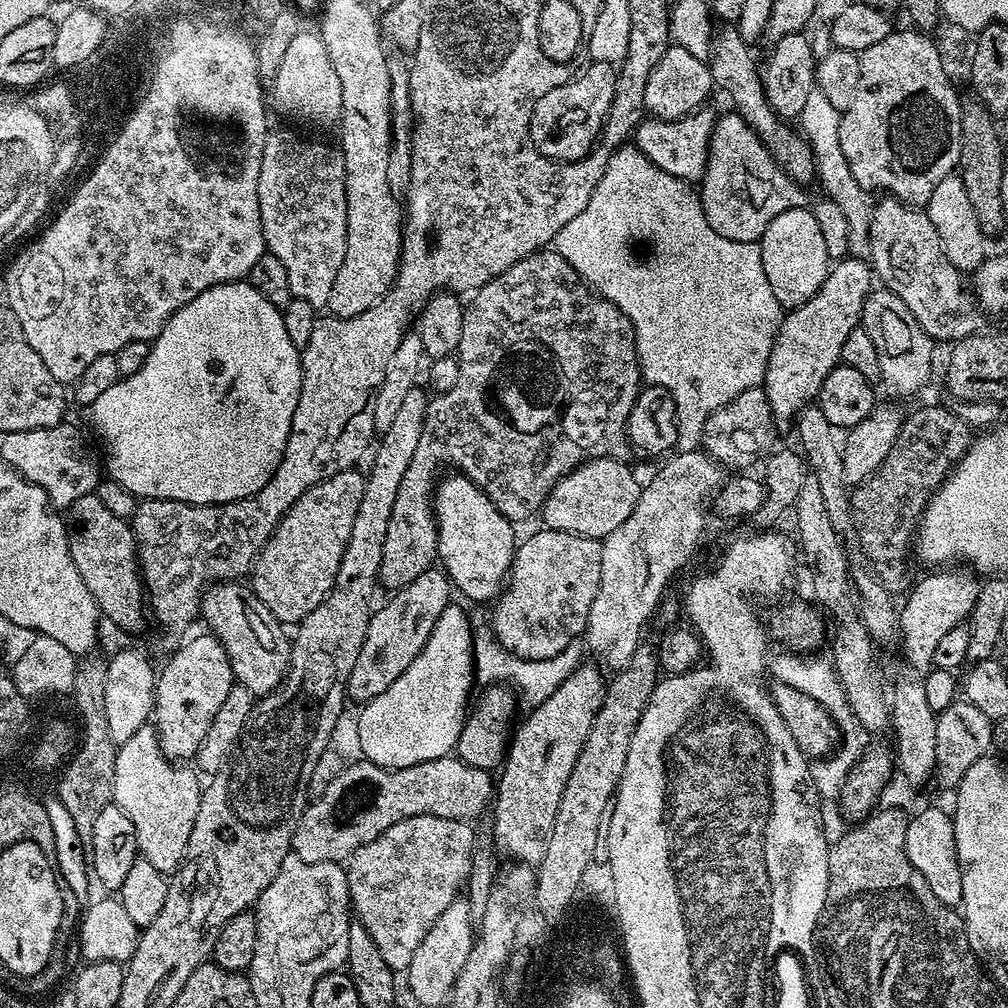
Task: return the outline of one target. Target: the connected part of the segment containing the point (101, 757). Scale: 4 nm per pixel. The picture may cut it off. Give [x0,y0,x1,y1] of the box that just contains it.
[54,652,118,834]

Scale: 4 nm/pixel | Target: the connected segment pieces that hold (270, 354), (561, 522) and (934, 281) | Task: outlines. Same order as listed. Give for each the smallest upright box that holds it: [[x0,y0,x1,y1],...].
[[90,282,302,504],[542,458,642,541],[869,196,982,342]]

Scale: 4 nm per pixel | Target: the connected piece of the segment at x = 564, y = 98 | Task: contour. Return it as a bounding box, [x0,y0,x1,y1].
[528,61,618,162]

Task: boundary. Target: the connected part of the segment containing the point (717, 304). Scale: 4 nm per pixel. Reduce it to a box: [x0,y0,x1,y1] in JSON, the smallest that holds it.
[554,146,784,452]

